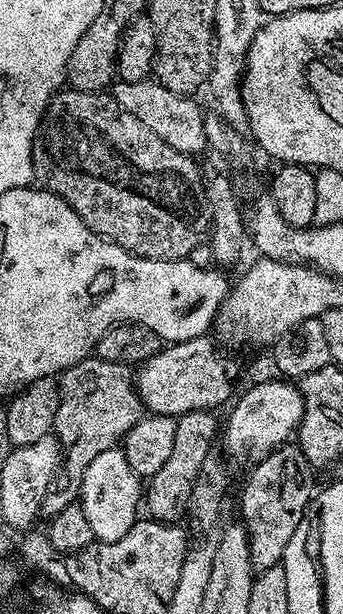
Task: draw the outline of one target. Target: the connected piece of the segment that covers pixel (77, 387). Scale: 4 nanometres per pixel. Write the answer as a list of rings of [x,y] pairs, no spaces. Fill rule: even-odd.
[[[100,358],[80,360],[60,373],[59,387],[61,401],[55,414],[52,435],[59,441],[63,455],[41,504],[41,512],[49,518],[58,516],[80,497],[83,474],[87,474],[91,458],[95,458],[95,454],[103,454],[103,450],[118,447],[125,433],[130,432],[143,415],[135,372],[128,364],[116,364]]]

